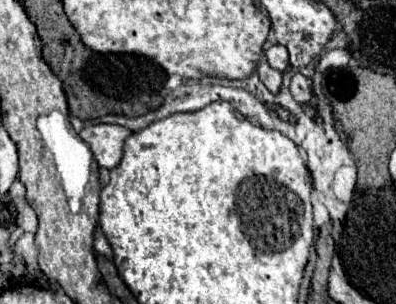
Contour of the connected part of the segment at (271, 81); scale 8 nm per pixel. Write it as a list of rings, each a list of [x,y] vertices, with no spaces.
[[[265,59],[259,61],[259,65],[257,65],[257,73],[259,73],[261,81],[265,83],[265,87],[267,87],[269,91],[273,91],[273,93],[279,91],[279,87],[281,87],[281,73],[279,73],[277,69],[273,69]]]

